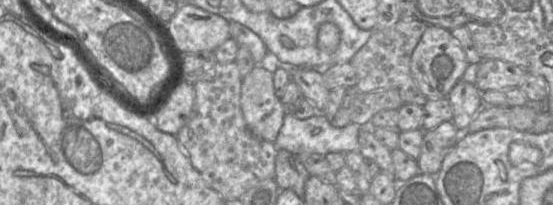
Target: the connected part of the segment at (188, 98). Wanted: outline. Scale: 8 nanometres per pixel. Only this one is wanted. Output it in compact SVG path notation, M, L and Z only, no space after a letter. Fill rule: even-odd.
M181 82L173 91L170 98L159 113L153 117L153 123L163 133L176 136L179 130L184 126L187 119L191 115L195 102L194 85L187 82Z

